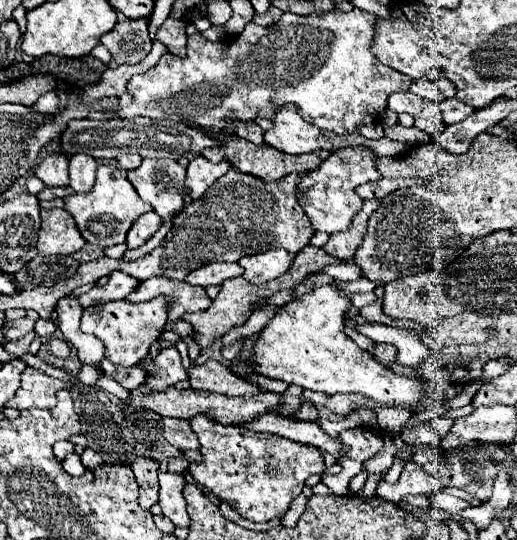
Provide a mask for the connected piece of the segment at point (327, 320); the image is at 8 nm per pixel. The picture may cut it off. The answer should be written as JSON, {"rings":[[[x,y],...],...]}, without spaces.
{"rings":[[[332,282],[304,294],[294,302],[288,302],[262,330],[262,336],[256,344],[254,366],[232,364],[230,370],[240,376],[258,372],[276,380],[284,380],[286,384],[322,392],[326,396],[360,394],[380,406],[404,408],[410,414],[416,414],[426,396],[426,382],[396,376],[372,354],[362,350],[352,338],[348,338],[344,332],[344,320],[350,314],[350,308],[352,298]]]}

